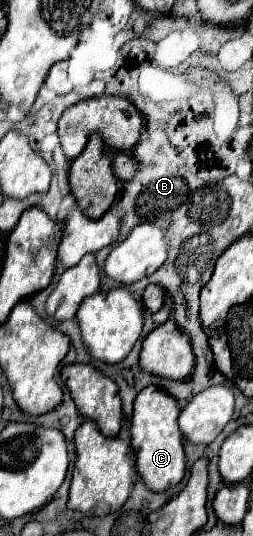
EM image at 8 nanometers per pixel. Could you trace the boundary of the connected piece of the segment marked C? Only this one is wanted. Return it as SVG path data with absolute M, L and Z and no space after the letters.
M148 385L142 389L134 401L134 415L132 415L132 441L142 441L136 449L136 469L152 491L166 491L172 485L178 485L186 471L186 455L182 447L182 433L178 429L178 413L180 407L172 395L166 391Z

